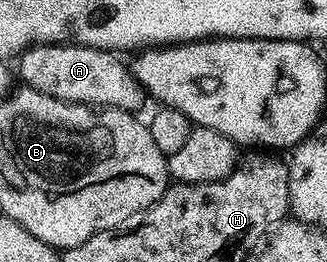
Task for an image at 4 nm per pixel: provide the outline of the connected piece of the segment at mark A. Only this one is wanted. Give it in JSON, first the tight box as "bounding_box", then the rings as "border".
{"bounding_box":[16,43,148,111],"border":[[[35,43],[17,58],[16,73],[23,77],[25,84],[41,93],[48,93],[62,101],[80,101],[97,107],[111,107],[127,111],[138,111],[148,94],[142,84],[134,78],[131,66],[121,61],[117,52],[108,49],[97,49],[87,45],[73,43]]]}

